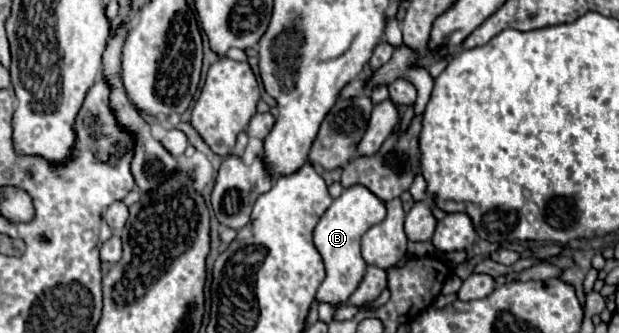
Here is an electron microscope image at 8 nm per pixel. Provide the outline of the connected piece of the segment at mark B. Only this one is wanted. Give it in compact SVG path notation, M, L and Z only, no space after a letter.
M352 186L338 196L332 206L322 214L318 226L314 228L314 246L320 252L326 266L326 280L316 292L320 304L330 304L332 308L342 308L348 304L352 292L358 288L366 274L366 262L360 254L360 240L366 230L380 224L386 216L384 202L378 200L368 188Z

